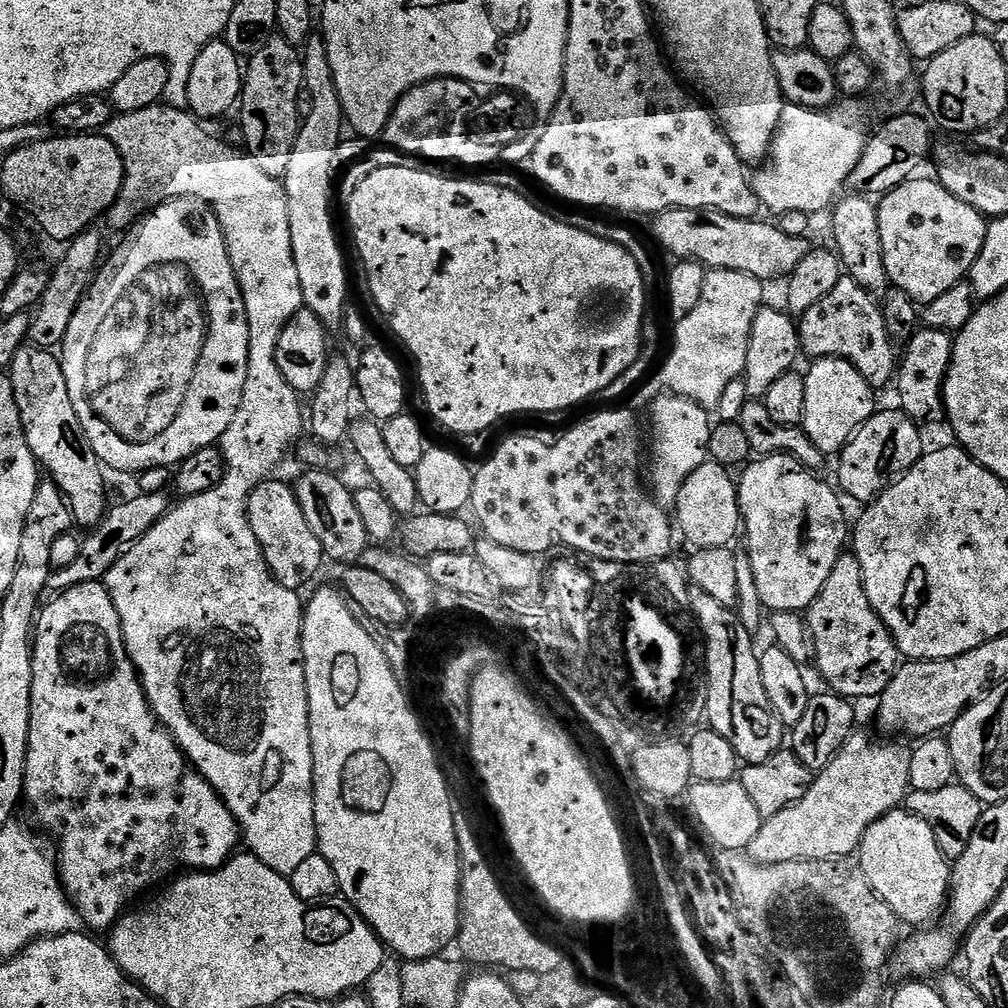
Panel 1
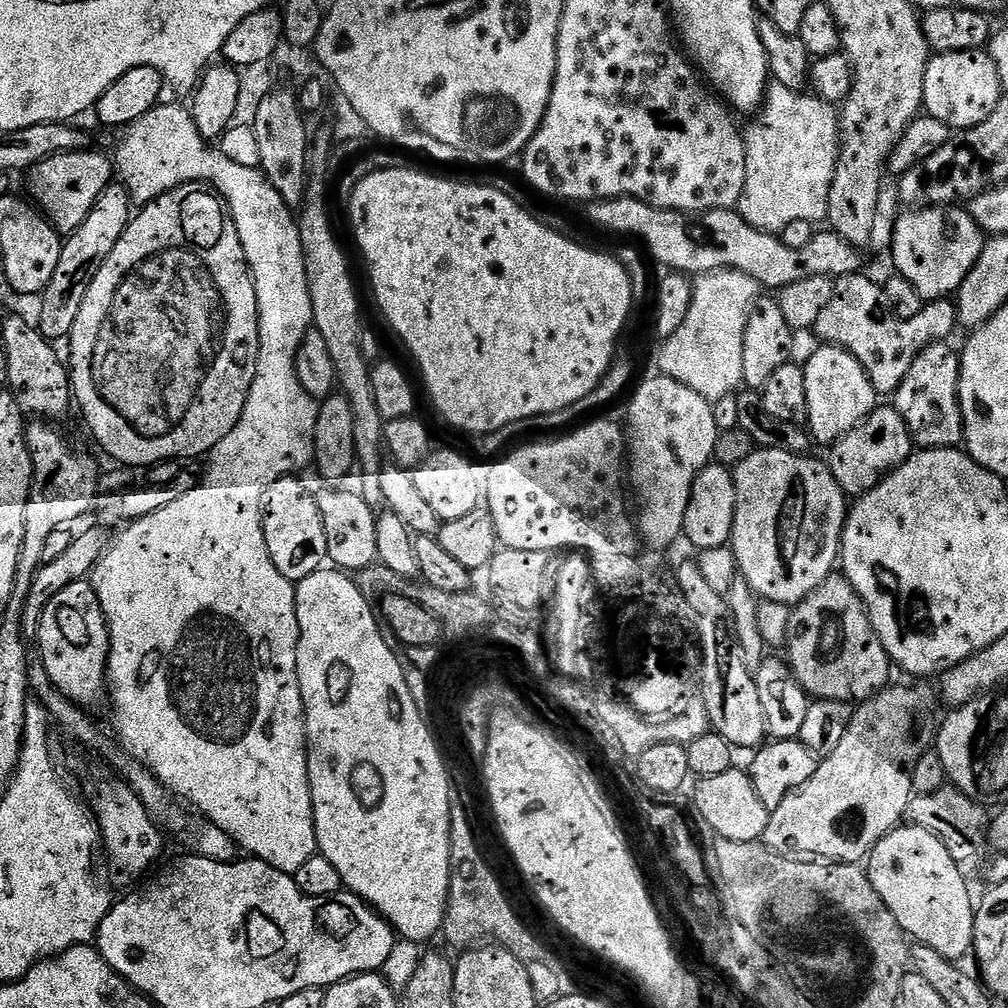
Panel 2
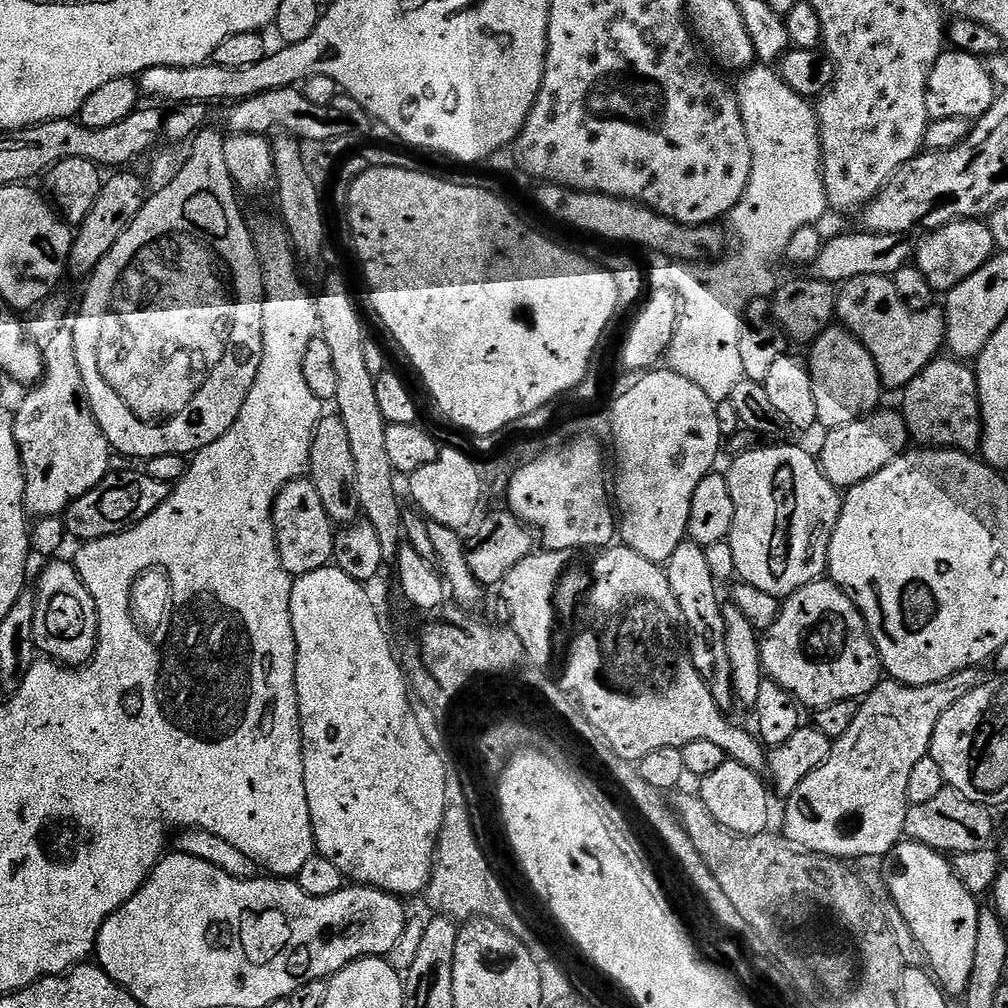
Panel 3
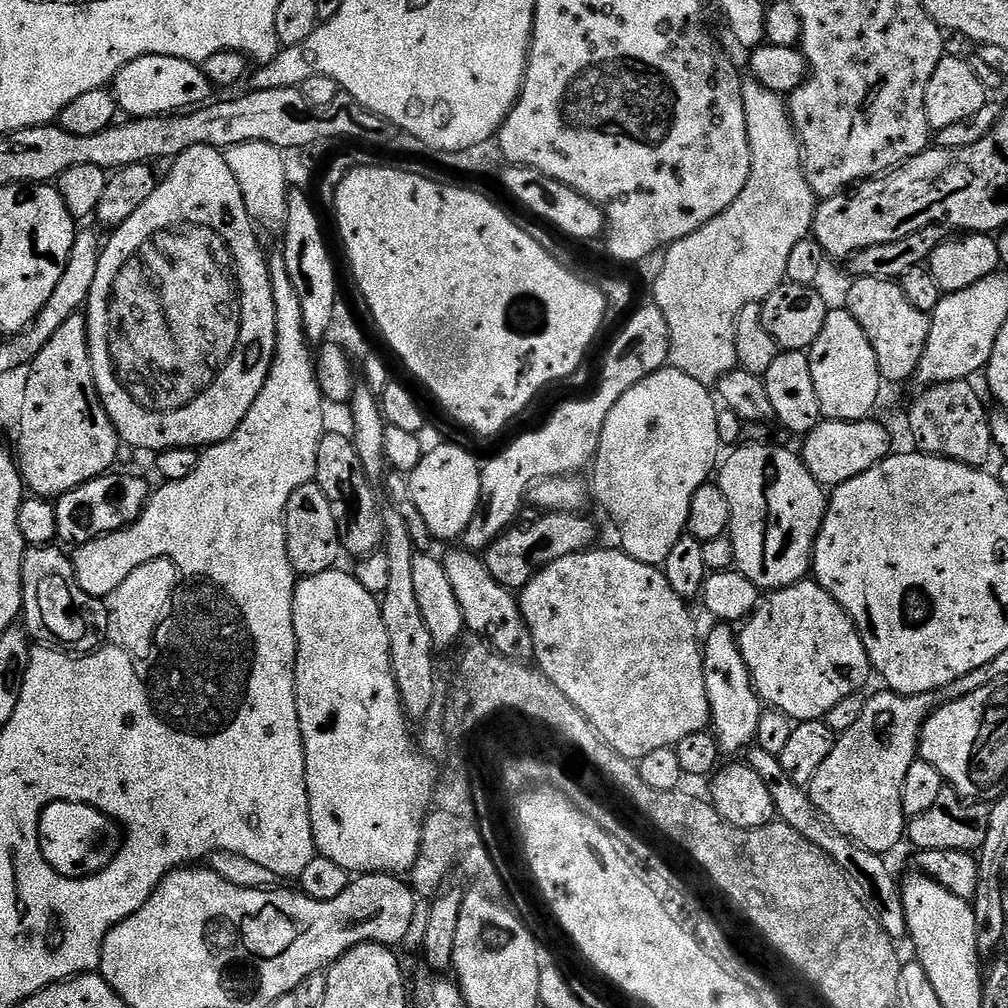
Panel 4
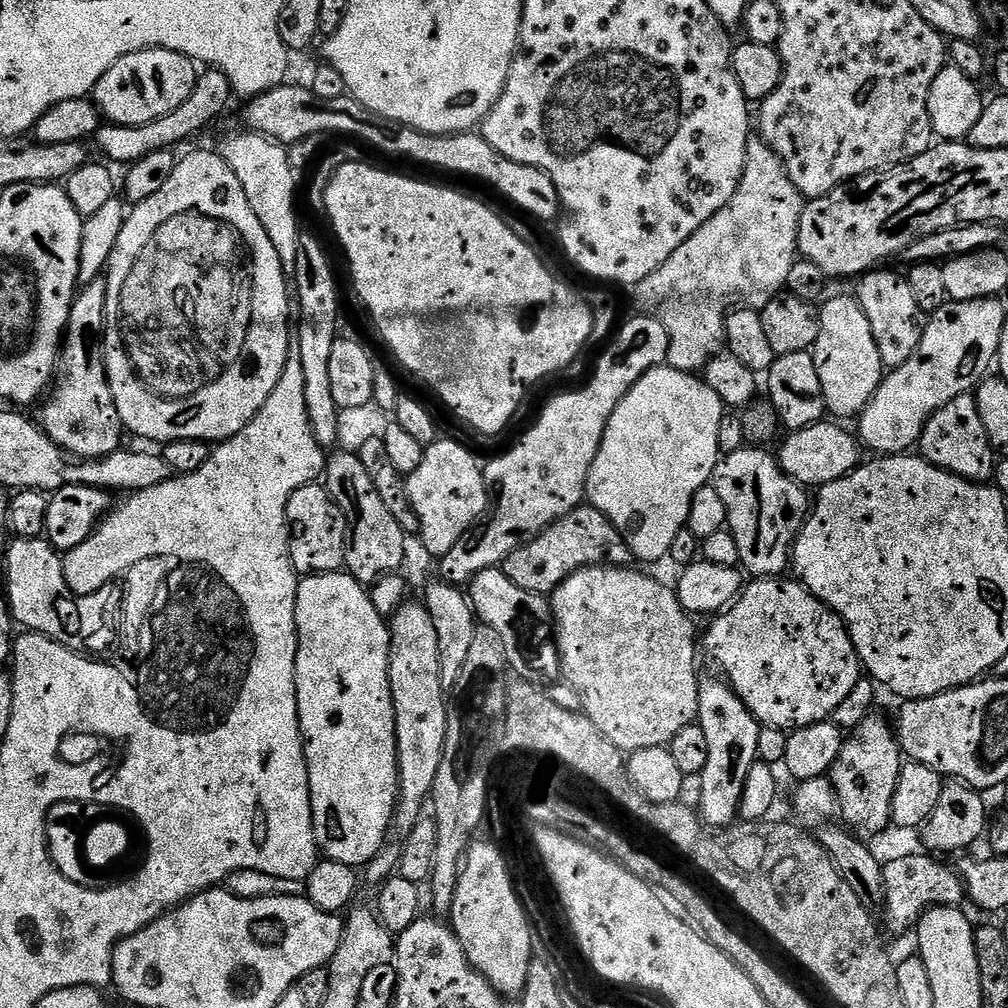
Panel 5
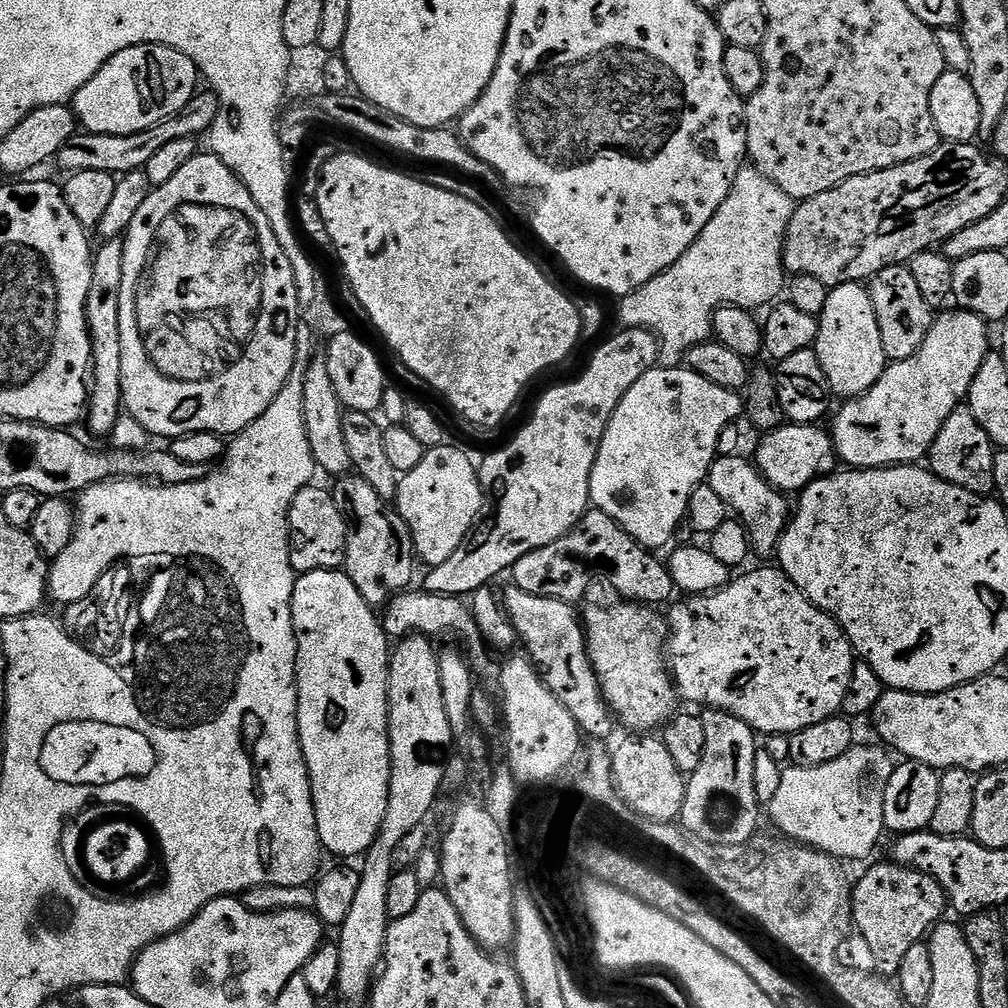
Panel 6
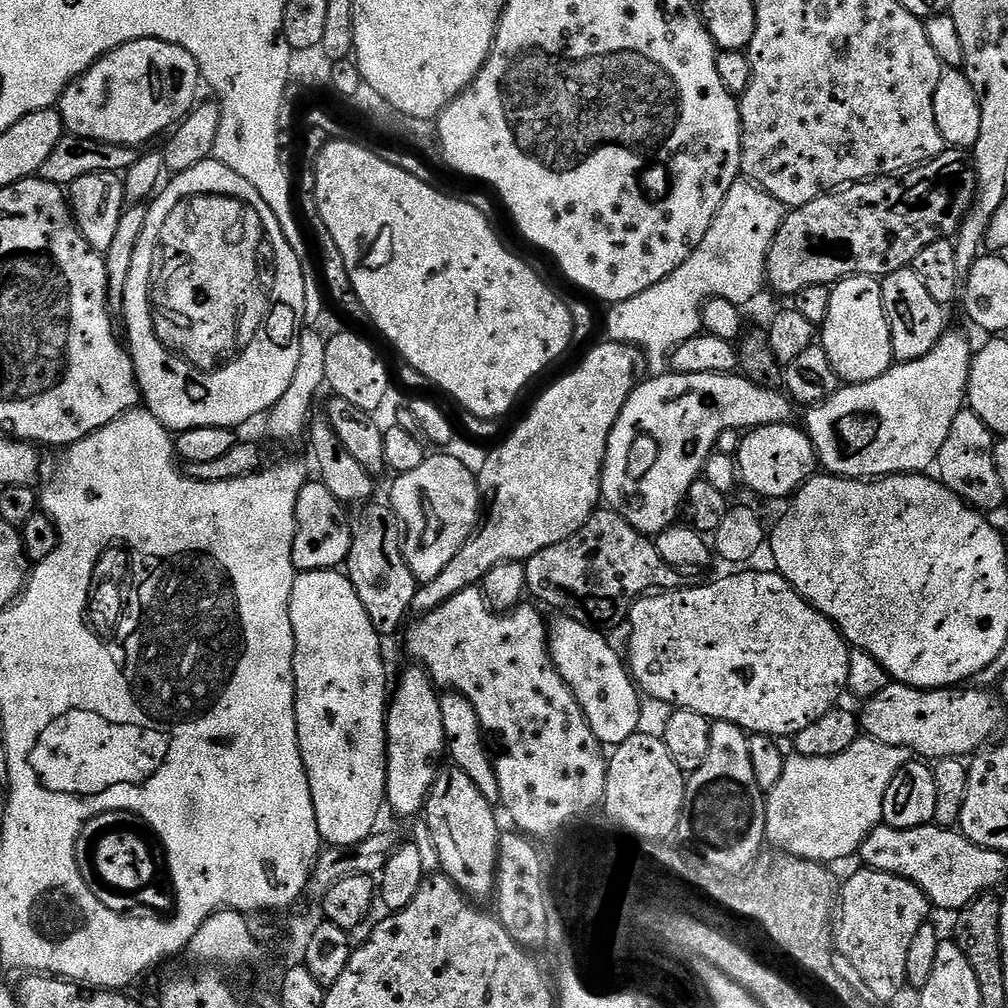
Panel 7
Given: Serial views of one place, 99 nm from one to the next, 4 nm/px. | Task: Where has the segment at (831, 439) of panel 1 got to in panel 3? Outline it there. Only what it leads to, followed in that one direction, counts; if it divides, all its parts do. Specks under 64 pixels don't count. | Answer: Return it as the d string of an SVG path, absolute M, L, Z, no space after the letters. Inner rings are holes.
M833 326L825 330L810 345L810 367L814 382L814 403L818 406L817 425L824 430L841 428L861 416L877 411L882 393L880 375L874 366L874 358L852 337L843 326Z

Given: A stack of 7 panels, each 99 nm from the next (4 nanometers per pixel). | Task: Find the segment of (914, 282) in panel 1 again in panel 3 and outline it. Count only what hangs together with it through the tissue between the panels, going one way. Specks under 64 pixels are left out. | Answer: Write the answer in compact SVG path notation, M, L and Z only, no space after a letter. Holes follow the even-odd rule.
M951 220L940 228L933 228L927 233L924 241L914 248L914 263L922 274L926 274L926 282L937 294L946 294L958 282L970 278L974 270L978 270L997 251L994 238L990 234L987 223L978 220Z

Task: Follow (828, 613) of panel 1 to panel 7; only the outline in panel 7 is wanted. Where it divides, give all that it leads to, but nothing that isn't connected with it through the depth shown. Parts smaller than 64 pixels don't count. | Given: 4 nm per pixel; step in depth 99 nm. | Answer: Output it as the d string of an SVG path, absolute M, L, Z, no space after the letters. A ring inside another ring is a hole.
M740 570L737 576L724 576L721 580L716 580L713 584L700 584L697 588L687 588L687 586L681 586L675 590L660 590L655 594L645 594L640 597L639 600L635 601L629 607L626 613L626 629L628 628L628 652L626 651L626 663L628 670L632 674L633 680L636 682L637 688L640 689L641 693L645 697L648 696L652 700L661 700L664 704L676 704L677 709L685 708L691 712L697 712L703 716L708 717L709 721L715 722L721 720L722 722L730 722L734 726L743 728L745 732L749 734L755 734L758 736L771 736L773 738L777 736L791 736L795 738L802 730L806 730L806 726L810 726L810 722L818 722L818 718L822 718L822 714L832 711L833 708L837 707L841 703L840 695L845 695L848 686L848 675L850 674L850 645L847 640L844 639L839 628L836 627L832 621L826 619L818 611L817 608L813 608L808 601L802 599L795 590L790 586L790 582L786 582L786 578L780 575L775 570L769 570L769 572L744 572L748 570Z

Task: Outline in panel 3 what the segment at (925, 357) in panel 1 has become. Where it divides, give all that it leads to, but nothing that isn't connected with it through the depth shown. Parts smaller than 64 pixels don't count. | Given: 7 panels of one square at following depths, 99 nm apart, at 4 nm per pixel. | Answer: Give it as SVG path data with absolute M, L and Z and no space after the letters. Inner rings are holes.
M937 358L930 361L902 390L902 415L909 437L917 445L932 450L975 453L980 447L984 427L980 424L980 395L976 373L967 363L956 358Z

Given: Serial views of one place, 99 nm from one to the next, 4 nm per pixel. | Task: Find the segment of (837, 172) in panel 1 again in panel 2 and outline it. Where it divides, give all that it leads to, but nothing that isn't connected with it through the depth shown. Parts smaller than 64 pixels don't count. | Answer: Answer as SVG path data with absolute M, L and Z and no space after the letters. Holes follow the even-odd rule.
M773 83L768 91L764 93L764 103L759 109L756 121L749 126L748 132L743 133L744 149L746 150L746 186L742 190L742 198L738 205L738 211L742 218L753 222L764 222L760 220L780 220L787 222L789 220L810 220L813 222L824 222L828 218L828 199L830 198L830 186L834 182L834 170L840 157L840 117L837 109L825 100L821 100L815 94L805 94L804 92L795 92L786 86Z

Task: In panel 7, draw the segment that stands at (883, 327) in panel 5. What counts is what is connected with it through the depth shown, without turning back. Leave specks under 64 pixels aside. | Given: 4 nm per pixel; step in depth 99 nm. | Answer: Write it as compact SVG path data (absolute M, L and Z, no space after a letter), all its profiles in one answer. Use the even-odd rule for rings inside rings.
M911 266L902 270L894 270L880 280L882 290L882 306L886 310L886 322L890 326L890 346L893 361L905 364L911 360L922 358L934 350L946 331L944 325L945 305L934 302L924 285L914 274Z

